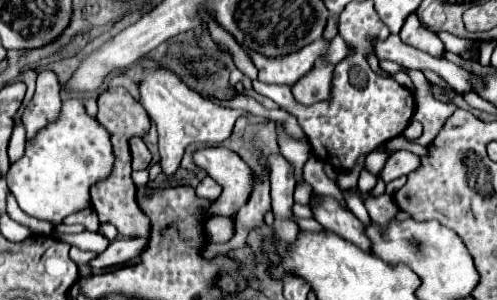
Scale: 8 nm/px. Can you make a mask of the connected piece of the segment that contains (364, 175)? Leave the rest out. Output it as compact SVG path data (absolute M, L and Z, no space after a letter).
M363 169L360 174L357 184L359 190L363 193L372 190L377 183L377 178L370 175L371 173L366 169Z

